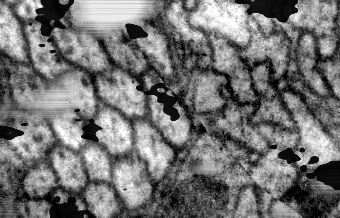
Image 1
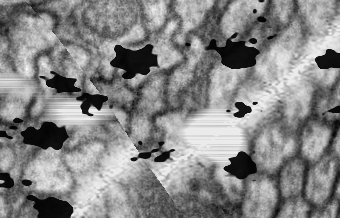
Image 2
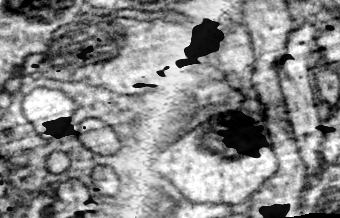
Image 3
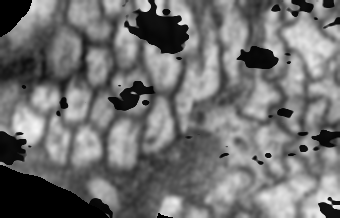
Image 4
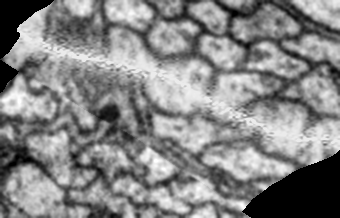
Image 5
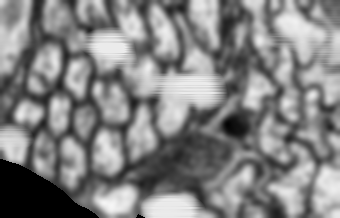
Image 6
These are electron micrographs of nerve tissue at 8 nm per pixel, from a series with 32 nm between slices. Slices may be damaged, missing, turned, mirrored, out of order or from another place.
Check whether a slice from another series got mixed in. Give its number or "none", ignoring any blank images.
3

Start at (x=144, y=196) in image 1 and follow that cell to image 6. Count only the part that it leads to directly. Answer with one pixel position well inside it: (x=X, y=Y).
(x=106, y=160)

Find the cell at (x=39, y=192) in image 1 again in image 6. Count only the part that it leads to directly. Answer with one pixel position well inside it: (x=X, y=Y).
(x=29, y=114)

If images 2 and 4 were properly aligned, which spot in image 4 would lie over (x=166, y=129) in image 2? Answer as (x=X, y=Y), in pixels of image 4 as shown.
(x=266, y=102)

